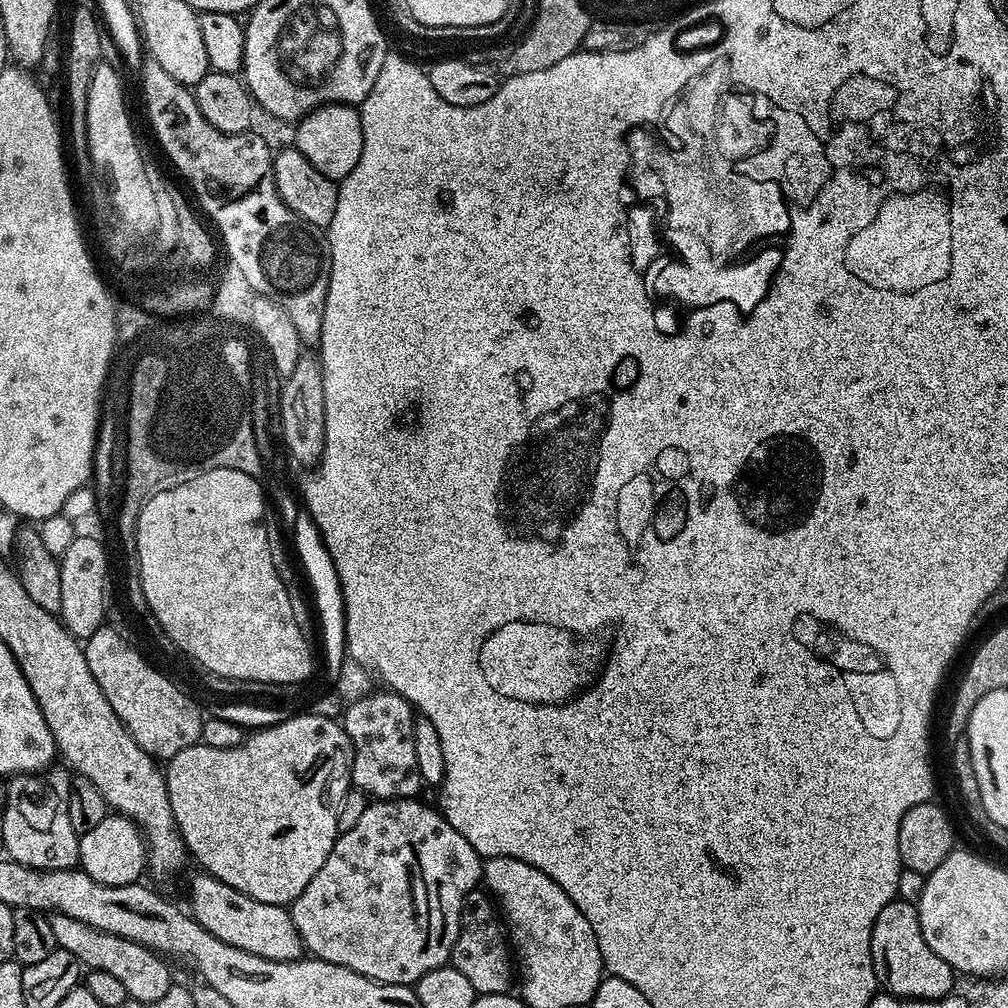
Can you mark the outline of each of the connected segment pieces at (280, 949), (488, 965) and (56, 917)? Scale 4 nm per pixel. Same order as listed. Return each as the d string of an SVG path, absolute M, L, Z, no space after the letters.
M199 874L192 880L191 915L196 917L207 932L214 933L232 948L258 954L258 958L270 958L274 962L299 960L306 949L292 921L291 911L285 905L258 902L207 874Z
M473 890L465 898L450 964L481 996L503 996L511 989L508 988L511 984L513 987L514 952L510 947L510 936L495 899L487 891Z
M61 912L51 913L52 928L57 945L64 948L74 958L80 961L85 969L93 972L105 972L118 978L122 986L126 986L131 999L142 1002L145 1006L151 1004L166 990L171 988L173 969L168 968L169 961L161 953L152 951L151 948L142 946L138 942L130 942L121 936L110 936L97 932L88 924L78 922Z

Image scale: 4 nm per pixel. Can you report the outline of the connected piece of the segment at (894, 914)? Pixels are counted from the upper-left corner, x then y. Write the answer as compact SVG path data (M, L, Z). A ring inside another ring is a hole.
M902 899L891 900L886 906L882 906L882 914L874 922L872 931L872 961L879 987L885 993L894 996L905 996L907 1000L941 1000L949 995L954 988L954 969L948 965L930 946L926 946L926 938L922 938L922 926L920 925L920 913L917 905Z

